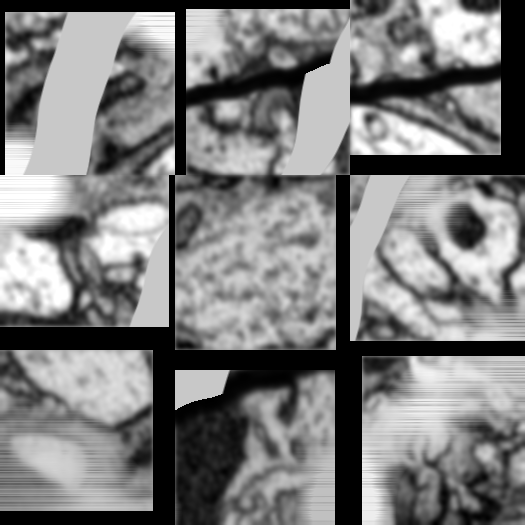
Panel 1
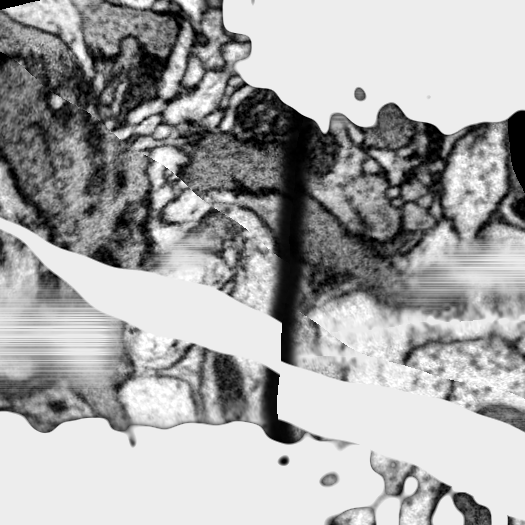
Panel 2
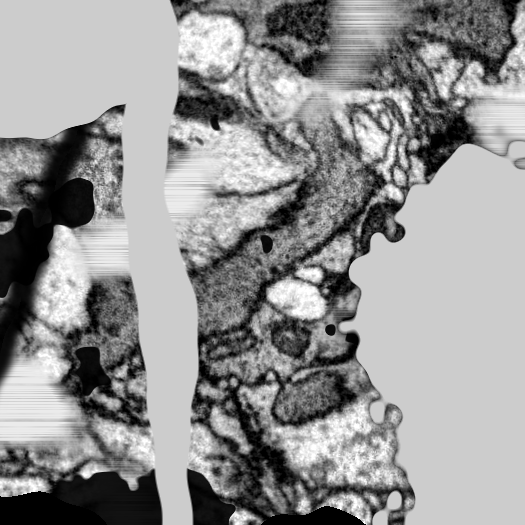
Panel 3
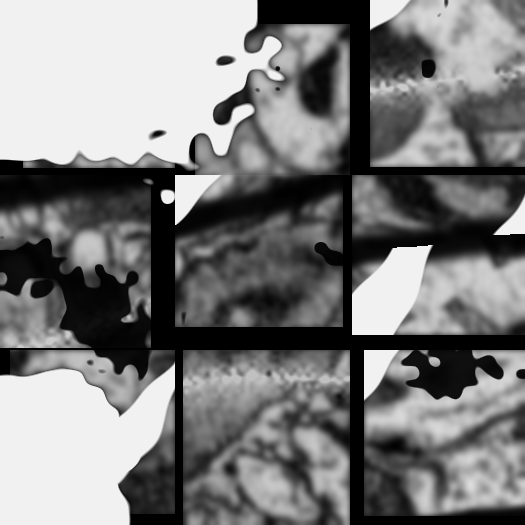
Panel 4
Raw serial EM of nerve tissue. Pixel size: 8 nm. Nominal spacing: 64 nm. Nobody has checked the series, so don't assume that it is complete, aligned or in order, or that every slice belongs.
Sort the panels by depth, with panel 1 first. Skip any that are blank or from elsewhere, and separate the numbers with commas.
1, 4, 3, 2

